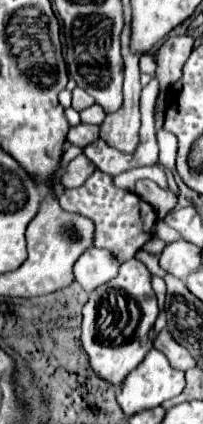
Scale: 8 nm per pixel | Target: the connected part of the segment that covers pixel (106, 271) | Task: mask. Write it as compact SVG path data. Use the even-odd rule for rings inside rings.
M90 246L74 264L74 278L86 290L92 292L96 286L108 282L118 274L118 262L108 254L108 250L100 250Z

